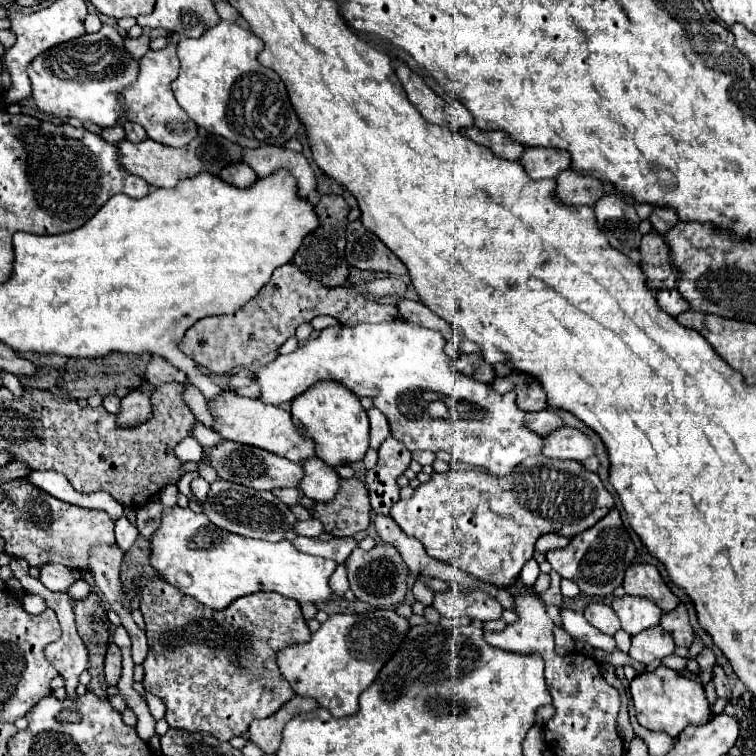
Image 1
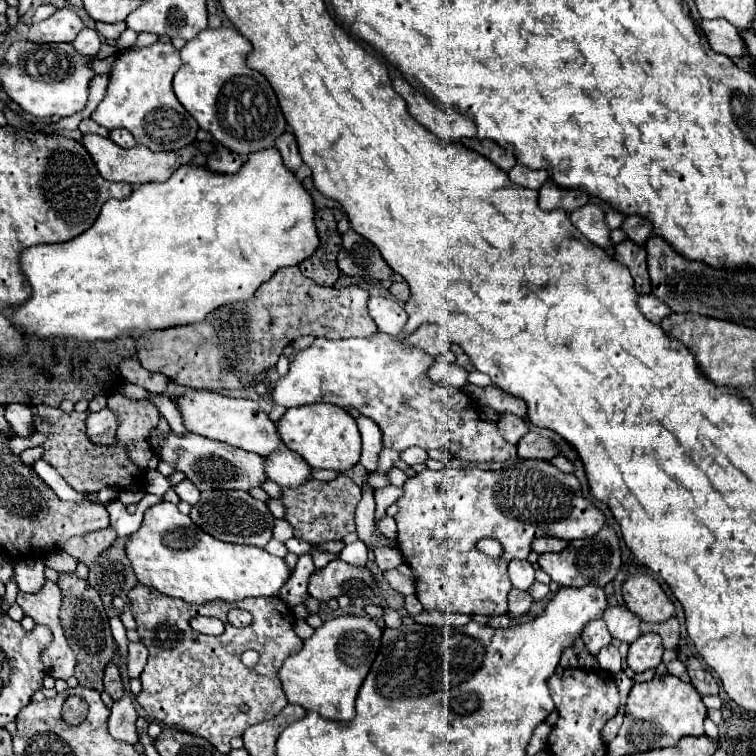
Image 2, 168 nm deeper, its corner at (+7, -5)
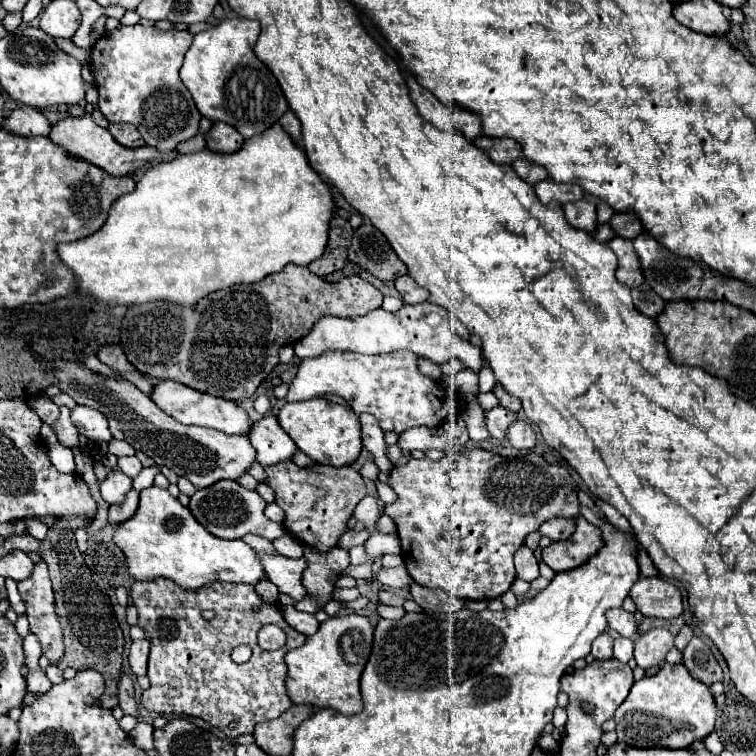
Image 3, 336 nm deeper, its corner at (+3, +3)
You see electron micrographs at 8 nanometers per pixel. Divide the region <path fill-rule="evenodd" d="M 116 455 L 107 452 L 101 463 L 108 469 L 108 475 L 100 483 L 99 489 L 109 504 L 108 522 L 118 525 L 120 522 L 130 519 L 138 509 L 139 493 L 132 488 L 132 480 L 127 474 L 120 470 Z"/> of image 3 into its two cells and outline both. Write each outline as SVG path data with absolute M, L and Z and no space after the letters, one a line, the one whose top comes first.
M107 452L107 455L100 460L108 469L108 475L99 485L102 497L108 504L121 503L126 492L133 486L131 477L120 470L118 459L116 455Z
M129 489L121 503L109 504L108 522L118 525L120 522L130 519L138 509L139 493L135 489Z

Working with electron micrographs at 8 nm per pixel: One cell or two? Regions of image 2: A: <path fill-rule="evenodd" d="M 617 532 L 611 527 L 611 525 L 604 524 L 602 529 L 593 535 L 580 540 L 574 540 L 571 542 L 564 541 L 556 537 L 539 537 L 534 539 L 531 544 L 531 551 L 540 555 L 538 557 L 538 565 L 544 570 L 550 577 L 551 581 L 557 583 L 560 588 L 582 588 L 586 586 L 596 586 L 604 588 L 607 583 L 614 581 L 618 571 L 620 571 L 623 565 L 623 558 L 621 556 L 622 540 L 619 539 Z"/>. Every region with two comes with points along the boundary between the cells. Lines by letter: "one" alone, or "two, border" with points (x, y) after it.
A: two, border (569, 542), (561, 551), (548, 551), (540, 555)

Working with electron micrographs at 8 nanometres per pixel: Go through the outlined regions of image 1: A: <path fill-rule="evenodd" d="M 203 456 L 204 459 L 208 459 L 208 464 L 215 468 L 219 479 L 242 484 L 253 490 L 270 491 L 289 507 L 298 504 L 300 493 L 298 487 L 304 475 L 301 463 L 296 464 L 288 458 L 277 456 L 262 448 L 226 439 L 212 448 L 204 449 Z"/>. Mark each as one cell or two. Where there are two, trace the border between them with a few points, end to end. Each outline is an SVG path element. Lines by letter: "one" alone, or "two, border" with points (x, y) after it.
A: two, border (297, 487), (274, 488), (270, 491)

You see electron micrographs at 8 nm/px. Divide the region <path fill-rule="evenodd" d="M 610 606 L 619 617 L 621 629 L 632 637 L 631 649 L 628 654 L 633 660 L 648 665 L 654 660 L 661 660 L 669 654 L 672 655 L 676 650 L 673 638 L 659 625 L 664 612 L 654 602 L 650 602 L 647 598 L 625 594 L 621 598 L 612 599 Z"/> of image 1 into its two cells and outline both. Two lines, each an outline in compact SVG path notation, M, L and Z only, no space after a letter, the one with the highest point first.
M627 594L612 599L610 606L619 617L621 629L631 637L650 626L659 625L661 615L664 613L647 598Z
M655 625L632 636L630 648L628 654L633 660L648 665L654 660L672 655L676 645L664 628Z

